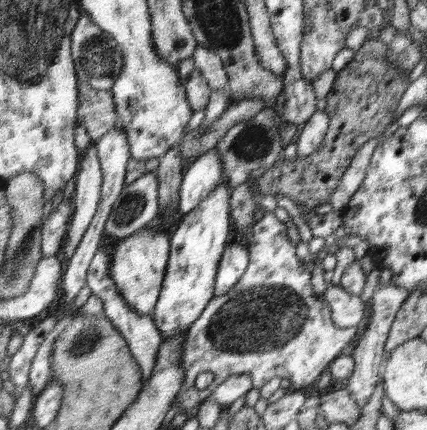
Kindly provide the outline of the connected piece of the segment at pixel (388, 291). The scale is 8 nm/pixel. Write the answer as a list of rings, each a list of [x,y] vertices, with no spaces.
[[[389,281],[383,287],[377,287],[370,298],[371,319],[369,319],[369,324],[361,336],[361,340],[358,340],[356,347],[349,353],[354,358],[354,369],[348,378],[347,390],[351,394],[351,397],[356,400],[356,408],[359,413],[361,413],[363,407],[367,406],[371,396],[375,394],[377,384],[381,383],[379,376],[381,376],[380,368],[383,356],[385,355],[385,344],[387,344],[397,311],[402,302],[407,300],[411,291],[406,288],[399,288],[394,282]]]

